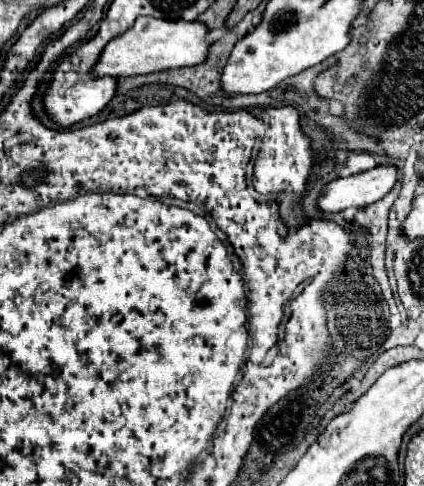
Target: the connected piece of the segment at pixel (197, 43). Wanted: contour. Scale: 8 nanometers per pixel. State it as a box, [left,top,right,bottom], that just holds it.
[92,17,210,77]

